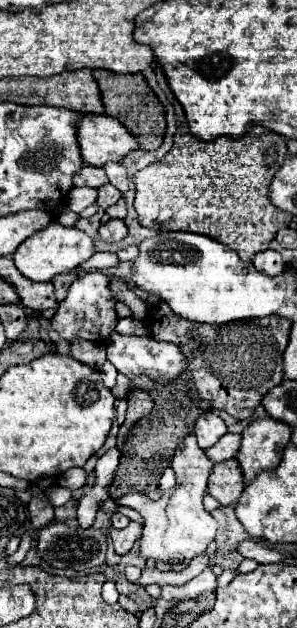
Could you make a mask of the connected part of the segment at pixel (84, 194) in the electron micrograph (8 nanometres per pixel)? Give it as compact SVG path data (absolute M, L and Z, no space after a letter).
M72 188L72 192L66 198L66 206L76 214L94 202L96 202L96 190L94 188Z

